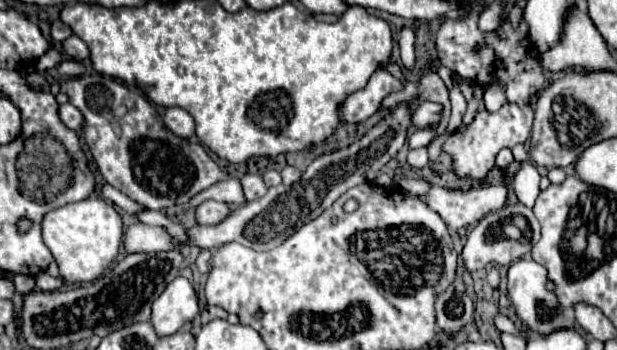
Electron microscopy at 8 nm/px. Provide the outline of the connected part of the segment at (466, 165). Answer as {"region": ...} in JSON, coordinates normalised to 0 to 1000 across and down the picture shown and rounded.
{"region":[[[817,294],[801,323],[794,323],[788,306],[778,306],[765,351],[755,357],[752,369],[736,374],[720,409],[720,437],[726,437],[733,454],[733,489],[746,511],[771,511],[771,517],[788,511],[788,500],[794,500],[794,489],[801,483],[807,431],[820,420],[830,426],[840,409],[849,414],[859,397],[862,346],[865,346],[865,311],[859,294],[853,294],[853,306],[840,306],[840,294]]]}

